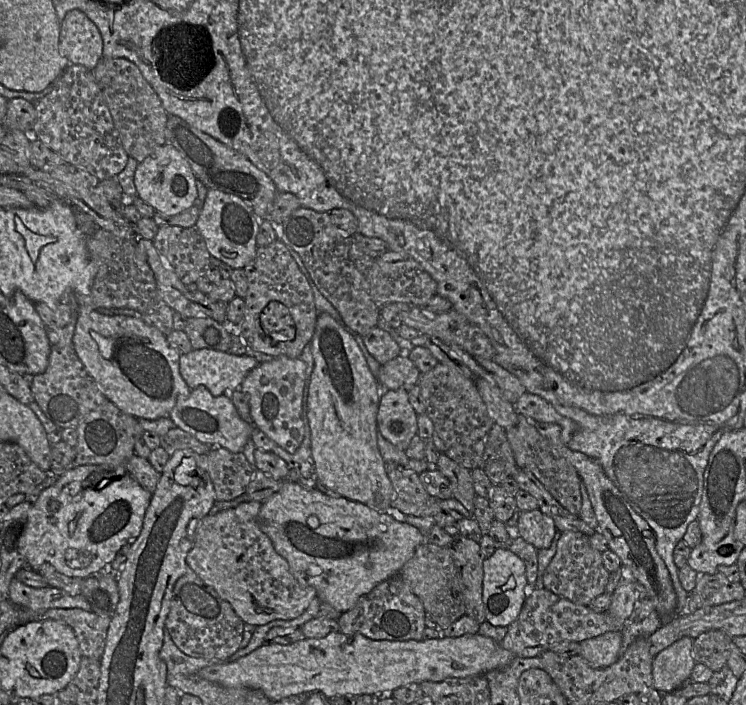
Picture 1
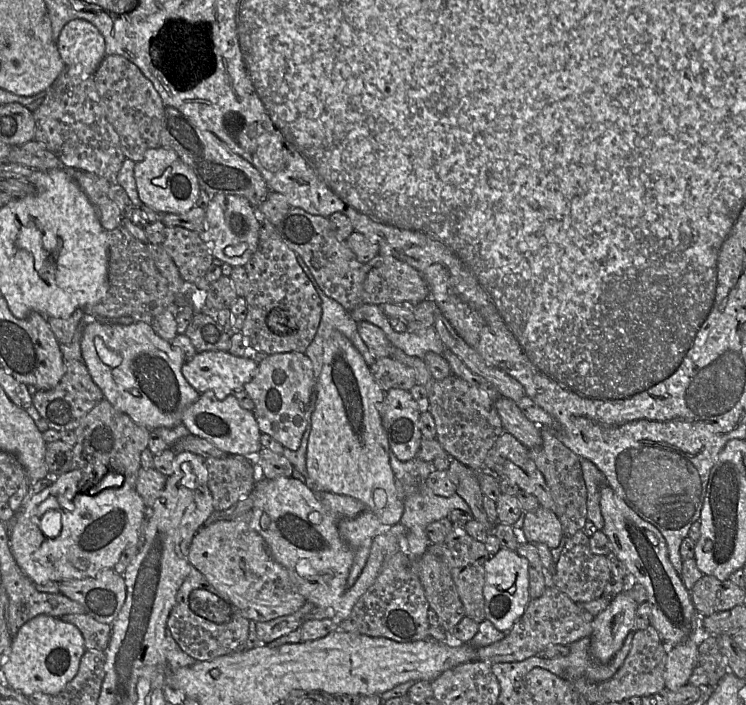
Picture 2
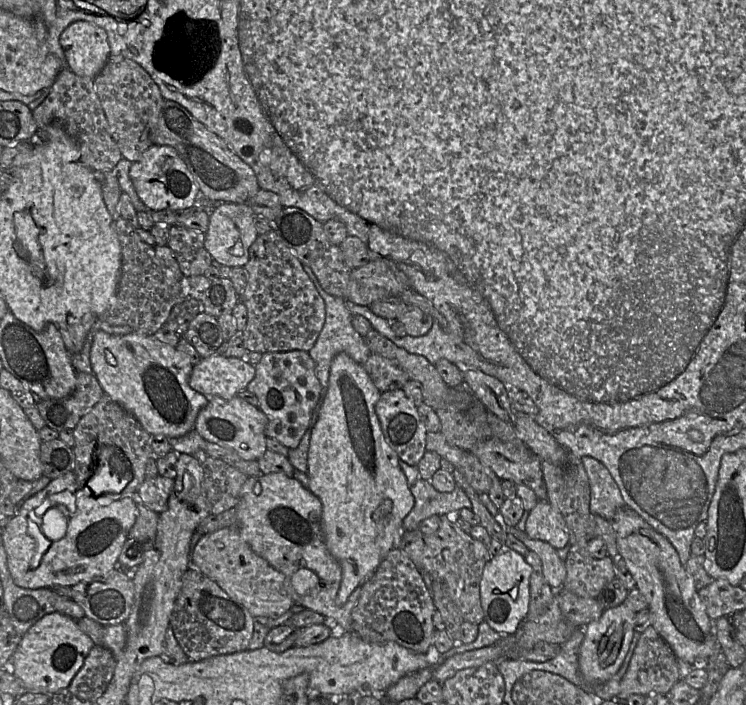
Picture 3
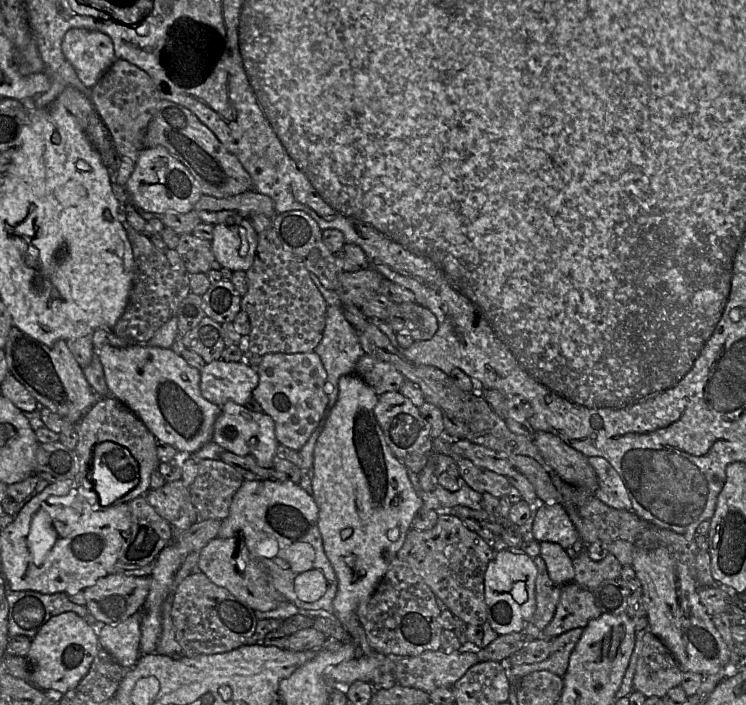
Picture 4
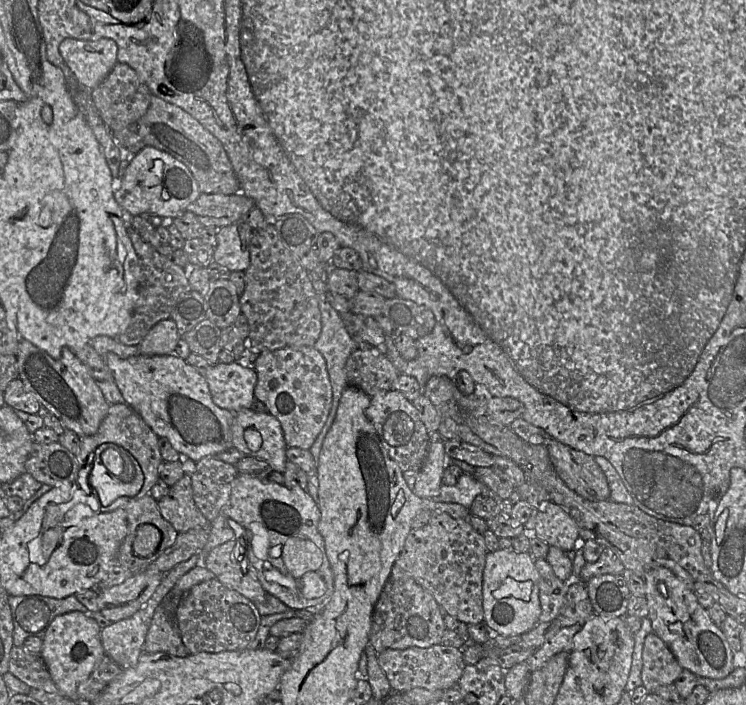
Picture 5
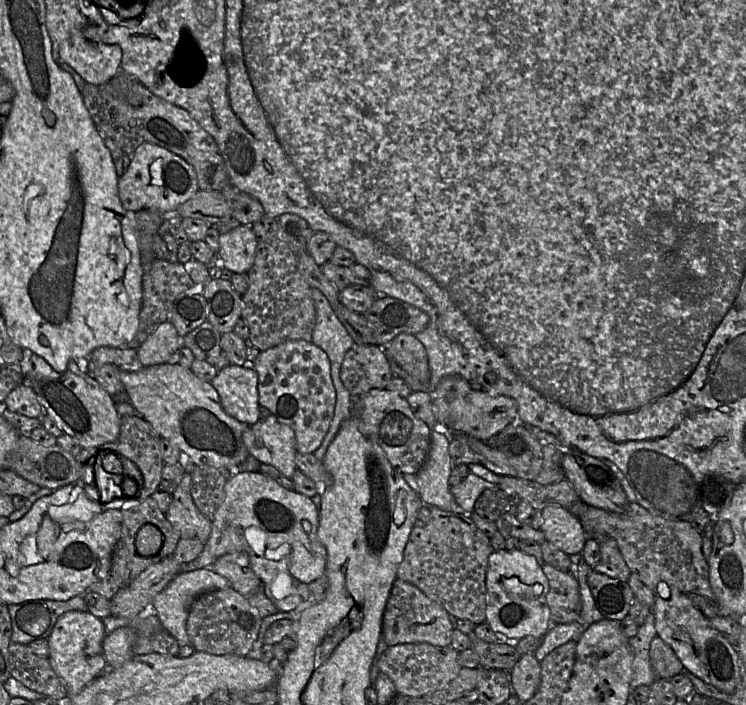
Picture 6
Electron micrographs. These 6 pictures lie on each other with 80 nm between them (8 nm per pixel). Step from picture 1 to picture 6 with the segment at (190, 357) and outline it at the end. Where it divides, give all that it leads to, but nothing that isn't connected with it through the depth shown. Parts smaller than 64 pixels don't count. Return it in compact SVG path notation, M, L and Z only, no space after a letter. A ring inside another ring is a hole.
M249 363L246 366L230 364L219 370L210 382L219 395L224 411L248 426L252 426L261 419L259 411L258 375L252 367L253 363Z

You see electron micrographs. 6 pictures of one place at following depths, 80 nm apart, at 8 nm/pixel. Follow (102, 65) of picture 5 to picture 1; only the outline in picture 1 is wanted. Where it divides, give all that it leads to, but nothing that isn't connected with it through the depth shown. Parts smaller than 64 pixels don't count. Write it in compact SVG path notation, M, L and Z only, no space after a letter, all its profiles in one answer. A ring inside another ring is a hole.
M81 10L69 11L60 26L60 51L70 64L94 70L103 58L103 39L96 24Z

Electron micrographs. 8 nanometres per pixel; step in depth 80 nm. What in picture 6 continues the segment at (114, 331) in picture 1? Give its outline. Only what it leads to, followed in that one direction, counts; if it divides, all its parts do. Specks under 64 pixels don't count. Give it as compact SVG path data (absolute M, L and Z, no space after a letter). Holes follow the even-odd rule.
M171 361L138 371L121 370L120 379L135 415L149 422L156 433L186 453L196 466L235 470L250 456L242 441L243 432L250 426L227 414L211 383L197 377L191 369Z

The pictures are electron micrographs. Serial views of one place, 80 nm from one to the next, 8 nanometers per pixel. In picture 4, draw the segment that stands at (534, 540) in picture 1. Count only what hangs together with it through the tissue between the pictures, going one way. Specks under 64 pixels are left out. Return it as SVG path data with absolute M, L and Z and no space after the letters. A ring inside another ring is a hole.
M538 503L531 535L539 543L556 543L565 550L573 547L580 540L567 512L558 503Z

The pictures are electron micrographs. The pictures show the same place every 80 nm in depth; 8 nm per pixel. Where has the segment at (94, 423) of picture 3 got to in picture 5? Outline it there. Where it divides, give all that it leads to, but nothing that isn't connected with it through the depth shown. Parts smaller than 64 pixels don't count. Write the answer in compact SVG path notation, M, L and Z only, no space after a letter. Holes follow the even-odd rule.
M112 404L110 405L108 413L101 422L97 432L93 435L80 437L80 449L79 452L75 455L80 465L80 469L75 483L86 492L95 492L90 483L90 467L94 460L95 450L99 445L103 443L114 443L136 458L144 474L144 483L137 495L119 497L113 503L105 506L105 510L108 511L120 507L126 508L129 503L145 495L150 495L151 488L160 478L159 469L161 464L163 463L163 460L161 457L158 442L159 437L145 423L141 416L137 412L135 412L128 404Z

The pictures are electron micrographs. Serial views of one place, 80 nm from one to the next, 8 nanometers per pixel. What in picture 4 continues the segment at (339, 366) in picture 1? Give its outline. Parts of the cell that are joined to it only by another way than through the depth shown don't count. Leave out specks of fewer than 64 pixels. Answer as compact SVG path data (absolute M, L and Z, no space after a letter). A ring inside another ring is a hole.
M356 374L341 376L336 404L331 409L314 448L311 473L313 497L319 508L318 528L325 553L338 580L333 611L344 624L356 613L359 605L374 593L390 563L397 557L423 505L418 491L409 480L408 469L391 452L376 420L374 408L378 399L379 396Z

